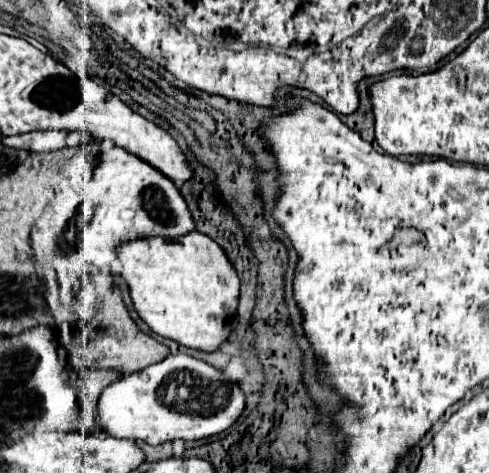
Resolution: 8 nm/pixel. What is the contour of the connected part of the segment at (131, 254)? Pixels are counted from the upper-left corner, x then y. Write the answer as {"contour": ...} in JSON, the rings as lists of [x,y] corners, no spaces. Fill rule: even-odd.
{"contour":[[[192,230],[176,240],[166,238],[136,238],[130,242],[120,242],[116,246],[116,258],[120,262],[120,276],[128,284],[130,298],[136,314],[148,324],[158,336],[176,340],[188,348],[214,352],[230,336],[230,322],[236,316],[240,280],[234,266],[230,264],[226,252],[206,234]]]}

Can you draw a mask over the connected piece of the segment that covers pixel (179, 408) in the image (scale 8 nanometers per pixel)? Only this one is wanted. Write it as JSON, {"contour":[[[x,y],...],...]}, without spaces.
{"contour":[[[170,354],[142,372],[122,374],[108,384],[96,404],[98,428],[114,438],[162,444],[168,440],[200,440],[230,428],[244,410],[244,392],[218,368],[188,356]]]}

